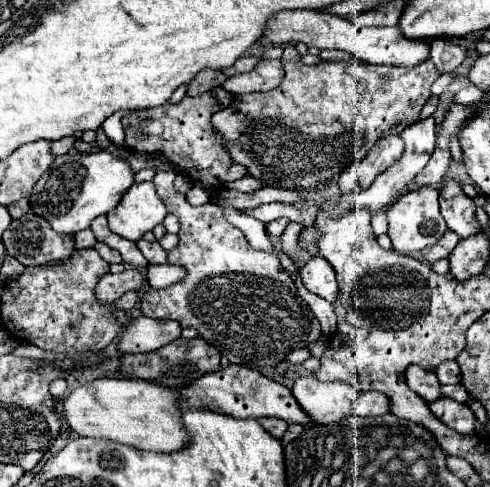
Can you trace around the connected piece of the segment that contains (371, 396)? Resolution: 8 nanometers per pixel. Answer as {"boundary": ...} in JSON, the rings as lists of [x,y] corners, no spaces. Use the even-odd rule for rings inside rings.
{"boundary":[[[361,392],[353,404],[357,416],[383,416],[389,412],[389,398],[381,392]]]}

